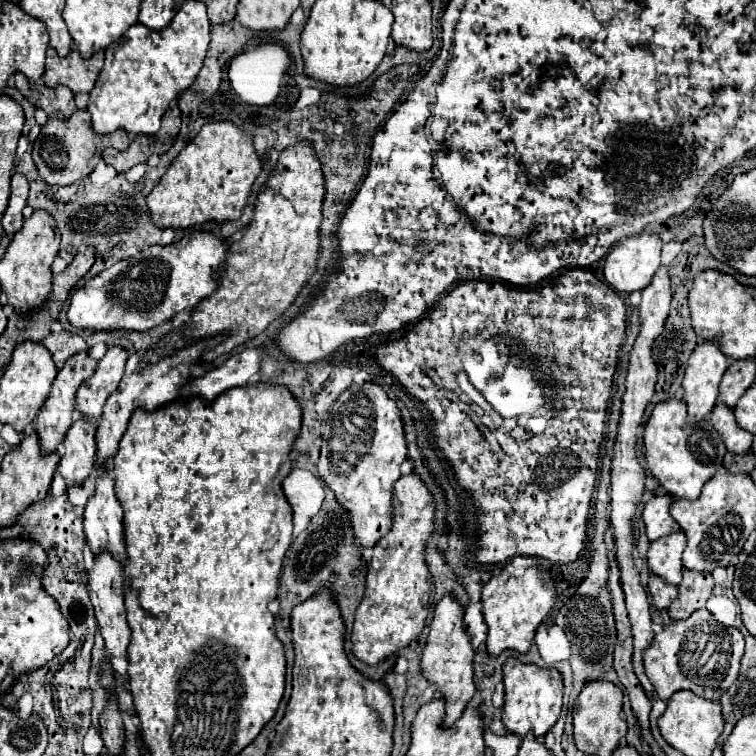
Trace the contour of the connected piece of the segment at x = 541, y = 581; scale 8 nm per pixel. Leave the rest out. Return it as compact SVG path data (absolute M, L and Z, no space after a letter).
M515 557L503 569L491 577L491 581L483 587L483 615L489 625L487 631L487 651L491 655L499 655L505 649L515 649L519 653L527 653L533 645L535 631L539 623L551 611L557 591L551 581L551 573L539 567L533 557Z

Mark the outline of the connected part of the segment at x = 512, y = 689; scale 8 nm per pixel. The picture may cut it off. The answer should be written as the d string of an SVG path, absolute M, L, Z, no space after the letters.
M509 657L503 665L505 683L505 705L503 705L503 725L507 731L523 737L529 729L543 737L559 719L563 705L563 677L557 669L545 669L533 663L523 663L517 657Z

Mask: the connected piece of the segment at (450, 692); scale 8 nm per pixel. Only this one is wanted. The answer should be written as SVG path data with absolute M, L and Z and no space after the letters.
M445 593L435 607L435 617L427 637L427 647L423 649L423 659L421 659L423 675L431 683L435 683L439 695L447 699L447 715L443 721L445 727L451 727L461 717L467 703L475 695L475 683L473 683L475 647L471 645L471 637L467 633L463 617L465 617L463 605L451 593Z

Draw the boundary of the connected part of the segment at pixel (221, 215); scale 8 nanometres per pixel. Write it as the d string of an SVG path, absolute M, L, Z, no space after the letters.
M231 121L207 123L199 135L177 155L167 173L147 195L153 223L159 227L185 229L203 221L239 219L261 173L261 159L255 151L253 137Z

